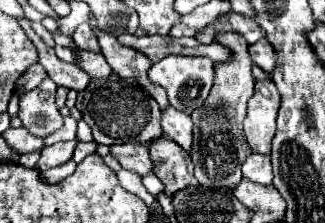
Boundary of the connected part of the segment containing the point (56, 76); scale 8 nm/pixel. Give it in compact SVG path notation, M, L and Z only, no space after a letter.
M22 18L20 20L26 36L32 40L32 44L36 46L38 50L38 62L44 66L46 74L58 84L58 86L66 86L66 88L72 88L76 92L80 92L82 88L86 88L86 84L90 82L90 76L86 76L86 72L76 66L76 64L70 64L70 62L62 62L56 54L54 54L54 48L46 46L36 34L34 30L30 28L30 20L28 18Z

